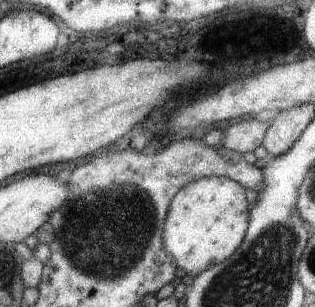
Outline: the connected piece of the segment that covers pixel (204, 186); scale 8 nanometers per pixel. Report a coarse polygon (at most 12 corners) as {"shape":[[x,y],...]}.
{"shape":[[206,177],[172,199],[163,236],[197,277],[230,258],[247,188]]}

